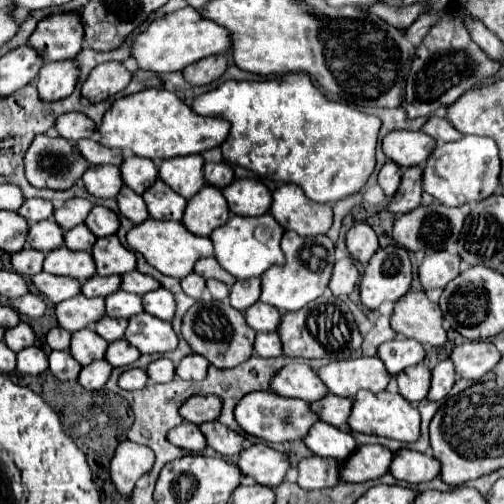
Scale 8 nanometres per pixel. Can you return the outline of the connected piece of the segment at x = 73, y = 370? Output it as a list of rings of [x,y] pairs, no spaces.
[[[51,351],[49,371],[61,381],[77,381],[81,365],[69,355],[69,351]]]

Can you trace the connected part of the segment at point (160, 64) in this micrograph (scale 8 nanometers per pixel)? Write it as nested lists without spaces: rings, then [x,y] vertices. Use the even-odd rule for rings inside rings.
[[[185,7],[171,15],[151,21],[151,25],[139,33],[131,47],[131,57],[137,61],[137,67],[143,71],[155,73],[173,73],[181,71],[183,67],[217,53],[227,53],[229,49],[229,33],[227,29],[219,27],[217,23],[209,23],[203,19],[195,9]]]

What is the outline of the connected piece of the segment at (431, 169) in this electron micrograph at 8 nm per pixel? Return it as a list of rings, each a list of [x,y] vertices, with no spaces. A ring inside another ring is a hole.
[[[467,135],[451,143],[439,143],[427,159],[423,171],[423,191],[447,207],[461,207],[465,203],[479,203],[495,193],[499,187],[499,151],[489,137]]]

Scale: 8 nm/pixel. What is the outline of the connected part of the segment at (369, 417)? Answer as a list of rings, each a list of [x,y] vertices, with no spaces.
[[[359,391],[359,395],[355,395],[353,399],[353,407],[351,407],[351,415],[347,419],[349,427],[353,433],[363,433],[363,435],[377,435],[377,437],[387,437],[387,439],[395,439],[401,443],[413,443],[419,439],[419,411],[407,403],[405,397],[401,397],[399,393],[371,393],[371,391]]]

